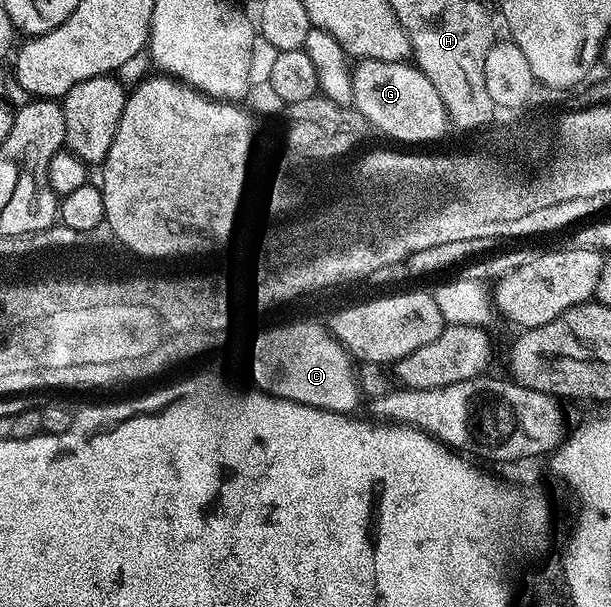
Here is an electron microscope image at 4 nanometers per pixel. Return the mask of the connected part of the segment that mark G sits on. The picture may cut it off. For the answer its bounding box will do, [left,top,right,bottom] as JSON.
[353,61,451,146]

